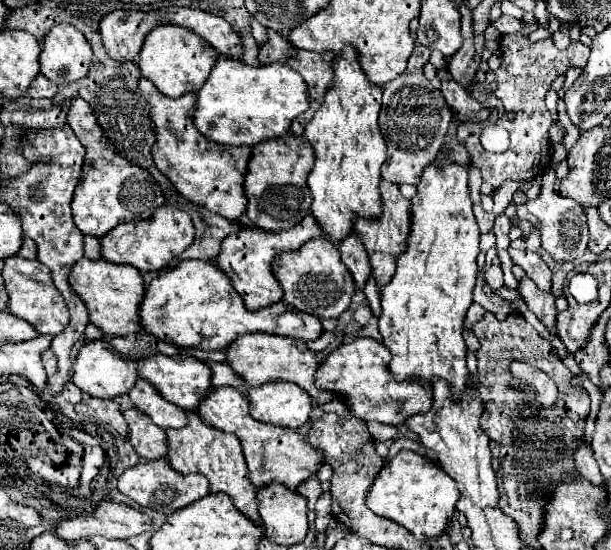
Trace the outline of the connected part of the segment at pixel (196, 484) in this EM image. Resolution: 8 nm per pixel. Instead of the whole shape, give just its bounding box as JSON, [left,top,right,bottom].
[118,458,210,514]

